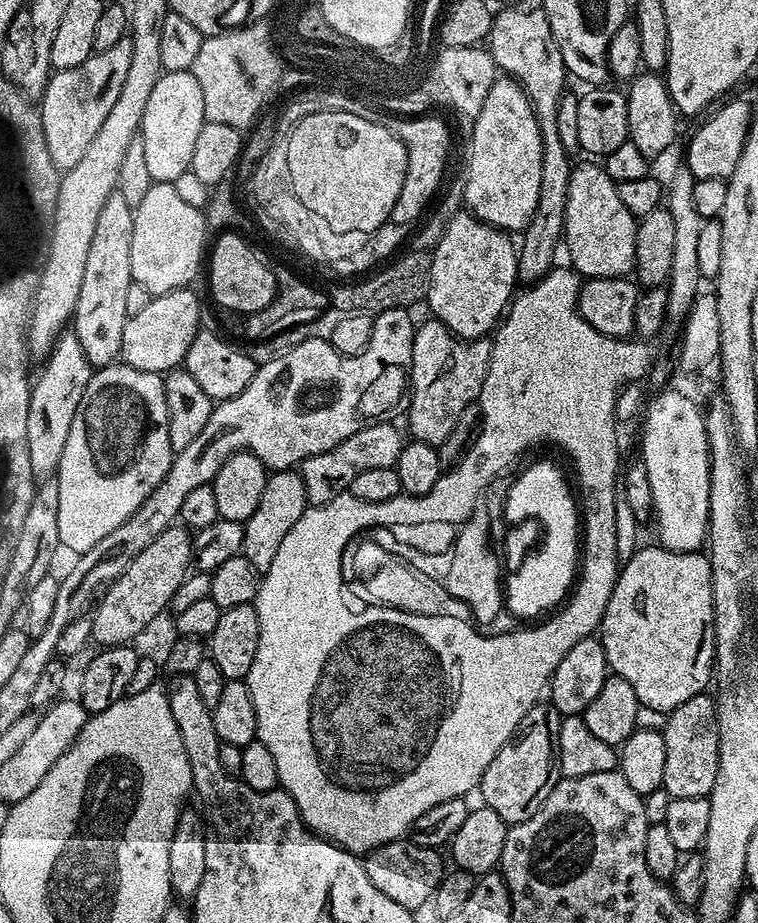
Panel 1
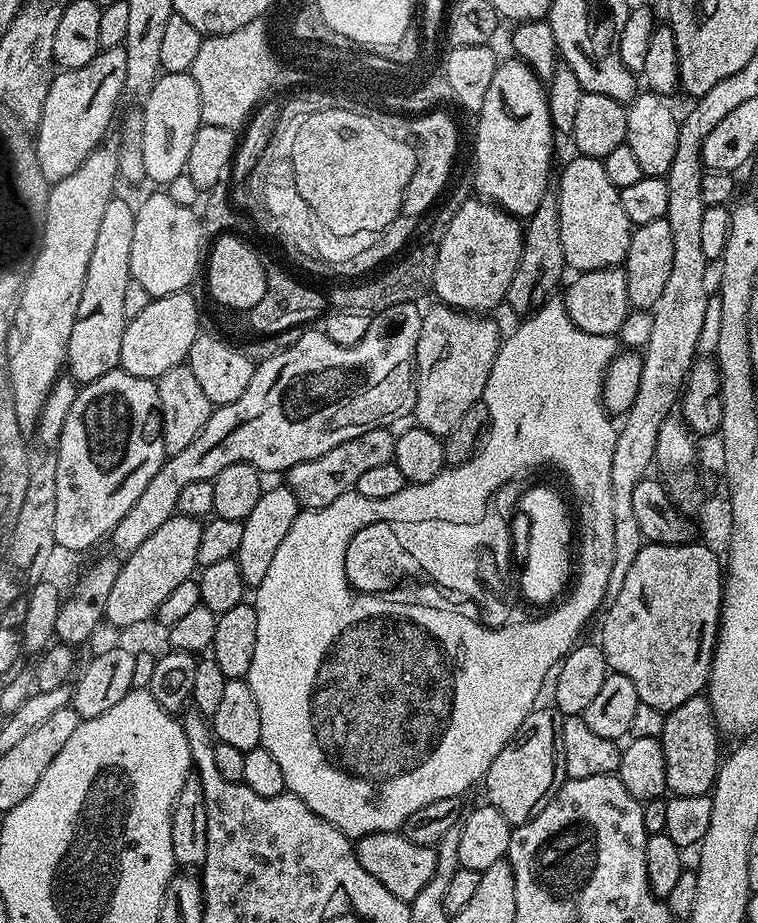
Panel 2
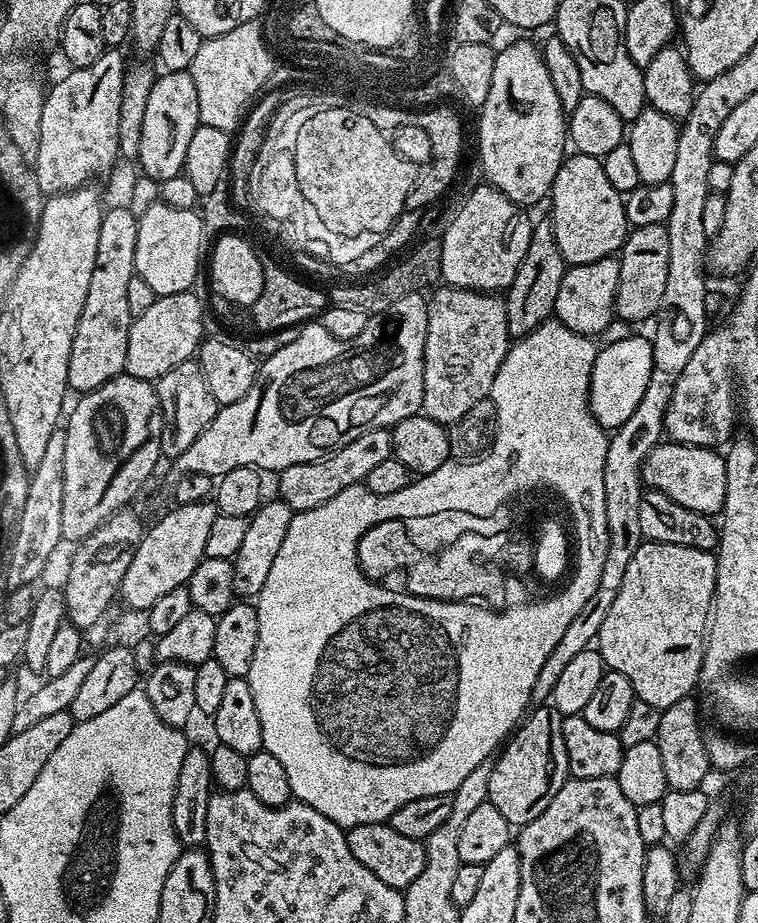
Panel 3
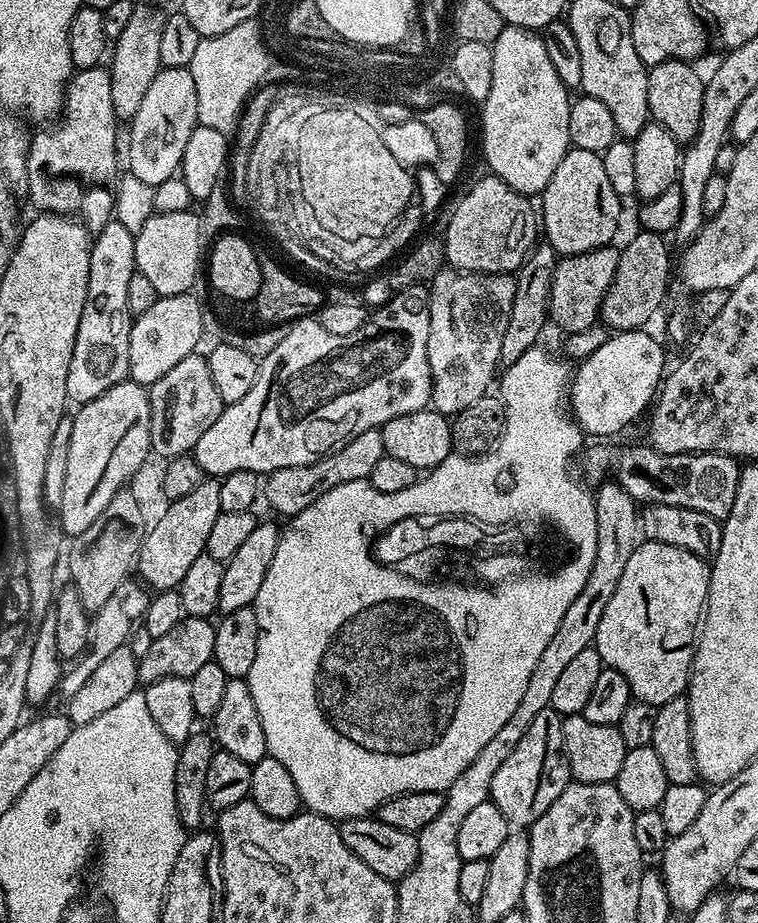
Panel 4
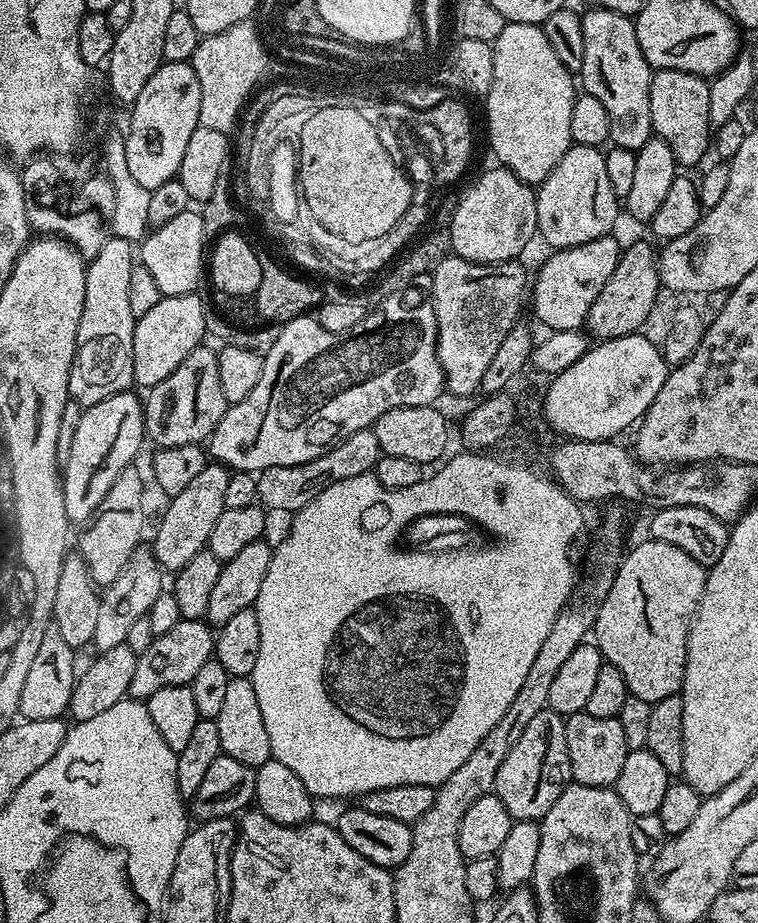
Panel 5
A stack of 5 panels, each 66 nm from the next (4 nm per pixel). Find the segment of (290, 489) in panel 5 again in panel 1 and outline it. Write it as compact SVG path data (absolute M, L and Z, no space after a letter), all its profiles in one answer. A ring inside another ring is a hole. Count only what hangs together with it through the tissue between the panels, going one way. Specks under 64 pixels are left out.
M373 422L362 430L350 434L338 446L326 450L322 454L314 454L306 458L298 466L302 482L306 486L306 498L309 505L325 504L334 498L338 498L348 491L350 482L358 478L366 470L386 470L395 468L398 462L398 454L404 449L405 437L400 437L400 432L388 422Z

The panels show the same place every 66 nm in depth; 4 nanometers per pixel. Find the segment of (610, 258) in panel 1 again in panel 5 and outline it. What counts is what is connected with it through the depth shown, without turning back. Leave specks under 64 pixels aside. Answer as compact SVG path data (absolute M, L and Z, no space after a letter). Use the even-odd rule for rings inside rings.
M573 143L572 147L566 150L566 154L562 154L562 158L558 162L558 166L554 166L554 170L550 170L550 174L535 189L536 205L538 206L538 222L536 230L539 239L544 239L549 244L549 249L559 250L561 248L573 248L574 246L582 246L586 242L594 242L594 238L602 238L609 235L613 231L612 227L616 224L616 204L618 208L618 198L614 194L614 190L610 190L610 182L606 175L606 162L604 161L604 152L599 147L590 145L580 145Z

